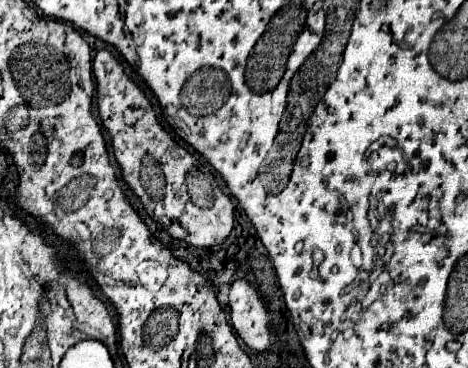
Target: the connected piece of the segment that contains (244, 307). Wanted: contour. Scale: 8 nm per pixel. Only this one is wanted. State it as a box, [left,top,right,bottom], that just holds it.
[230,280,272,350]

